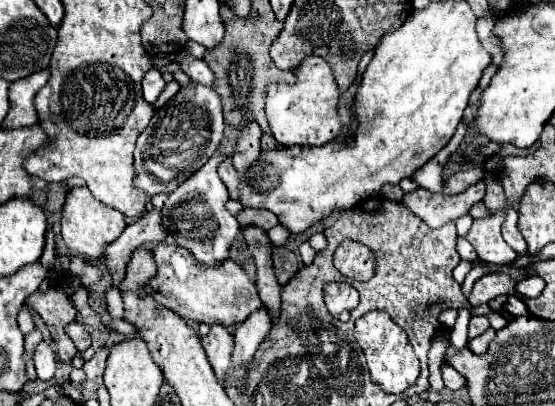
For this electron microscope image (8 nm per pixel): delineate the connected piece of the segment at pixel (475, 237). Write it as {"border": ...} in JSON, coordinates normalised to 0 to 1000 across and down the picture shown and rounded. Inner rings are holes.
{"border":[[[883,525],[868,539],[854,539],[850,564],[843,569],[840,589],[850,599],[858,613],[861,633],[879,648],[901,648],[901,653],[919,653],[930,638],[930,618],[912,603],[905,589],[901,559],[908,544],[908,525]]]}

